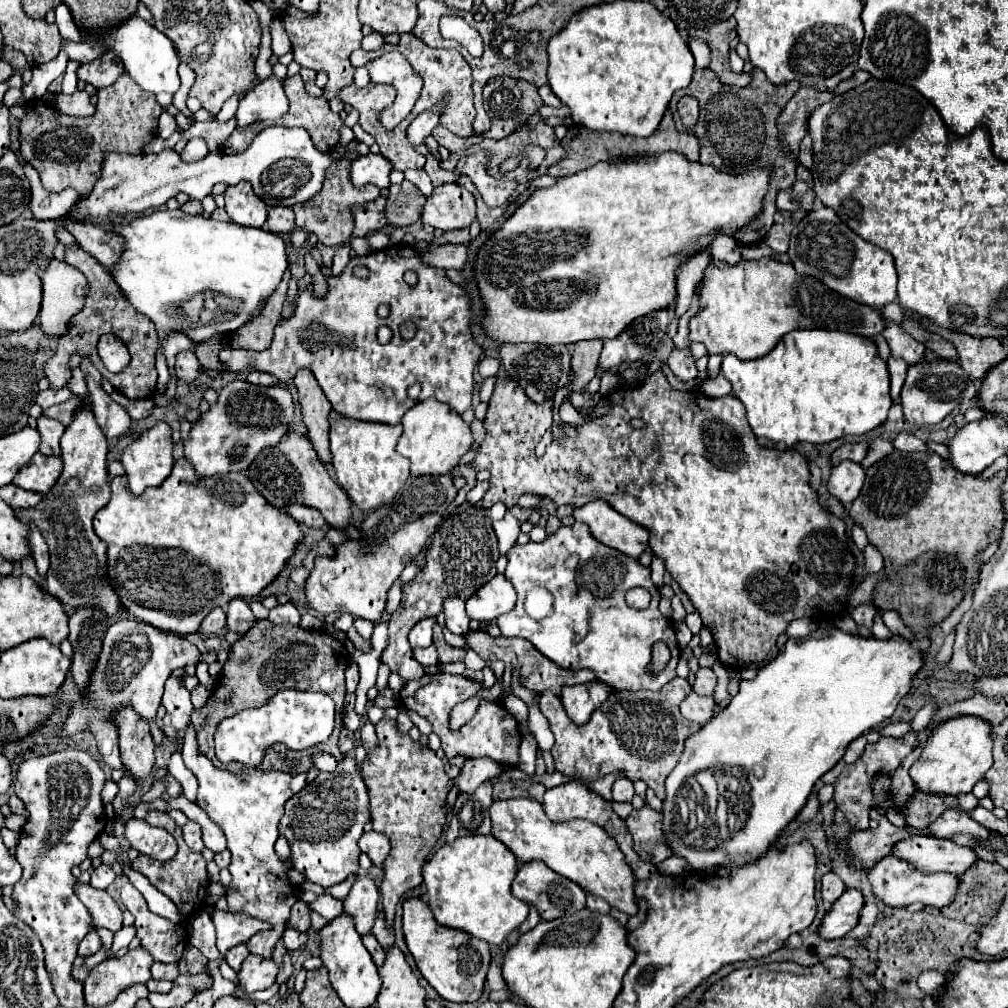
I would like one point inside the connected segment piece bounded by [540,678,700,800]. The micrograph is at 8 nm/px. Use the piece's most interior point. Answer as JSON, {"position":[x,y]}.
{"position":[641,733]}

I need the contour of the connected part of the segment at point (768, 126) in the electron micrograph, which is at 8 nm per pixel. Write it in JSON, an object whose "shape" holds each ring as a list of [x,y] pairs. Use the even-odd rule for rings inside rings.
{"shape":[[[708,68],[696,70],[694,78],[688,88],[678,90],[670,104],[668,110],[674,114],[674,120],[678,120],[676,114],[676,102],[682,96],[692,96],[700,102],[700,120],[698,124],[690,130],[698,142],[700,142],[700,162],[710,164],[718,170],[726,170],[726,174],[746,174],[746,170],[760,170],[760,168],[772,168],[770,174],[770,190],[766,192],[766,198],[762,202],[762,212],[754,222],[748,222],[742,226],[742,230],[736,230],[732,236],[734,240],[742,244],[754,244],[764,240],[766,232],[774,224],[772,216],[776,212],[776,194],[788,186],[794,184],[796,176],[796,166],[798,162],[794,158],[788,158],[782,154],[778,146],[778,128],[776,128],[776,118],[786,106],[786,102],[794,96],[794,92],[800,88],[800,82],[788,82],[788,84],[772,84],[766,80],[766,84],[750,84],[746,88],[736,88],[736,86],[726,86],[720,84],[716,74]]]}

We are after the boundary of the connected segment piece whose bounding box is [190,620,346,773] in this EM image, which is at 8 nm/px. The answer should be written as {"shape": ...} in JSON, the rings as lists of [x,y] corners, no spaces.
{"shape":[[[268,620],[256,622],[246,636],[242,636],[228,654],[228,660],[224,664],[224,670],[216,682],[214,694],[208,698],[206,706],[192,710],[190,722],[196,728],[198,748],[202,754],[212,758],[212,764],[218,768],[242,773],[242,765],[222,764],[214,756],[214,730],[216,726],[228,718],[234,716],[246,708],[258,708],[264,706],[278,690],[294,688],[304,692],[324,692],[336,702],[336,720],[334,720],[334,732],[342,730],[342,708],[344,708],[344,670],[346,670],[346,656],[344,646],[340,640],[330,638],[326,632],[320,630],[304,630],[300,626],[282,624],[274,626]]]}

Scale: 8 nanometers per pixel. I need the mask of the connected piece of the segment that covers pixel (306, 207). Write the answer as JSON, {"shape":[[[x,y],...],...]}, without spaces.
{"shape":[[[348,158],[338,162],[338,166],[330,166],[330,170],[326,170],[322,190],[314,198],[310,198],[310,202],[304,202],[304,204],[298,204],[292,208],[296,214],[296,228],[300,228],[300,230],[306,228],[308,232],[314,232],[318,236],[318,242],[322,242],[324,246],[340,246],[350,238],[352,228],[354,228],[354,216],[350,212],[350,206],[366,204],[366,202],[372,202],[380,196],[380,190],[376,186],[366,184],[366,186],[356,188],[350,182],[348,172],[350,172]]]}

